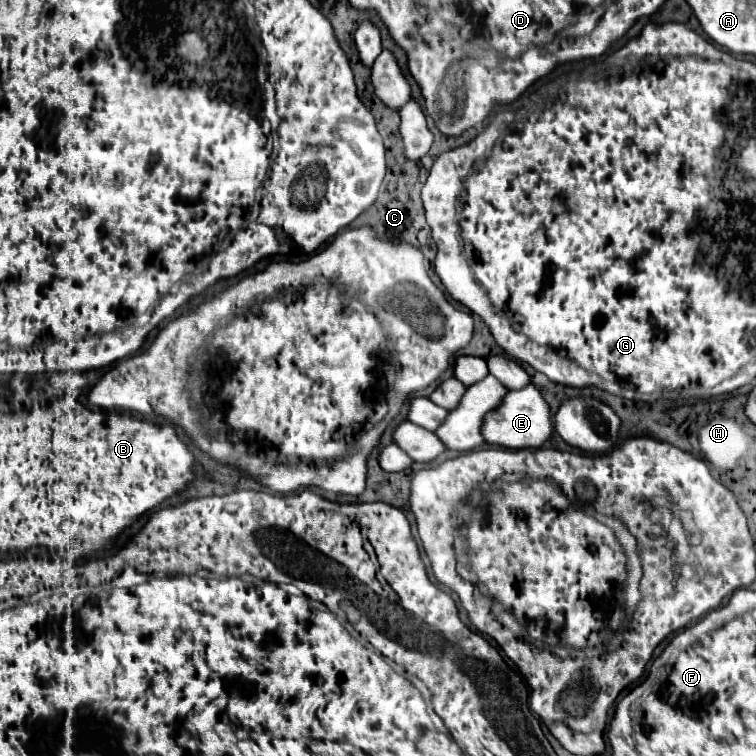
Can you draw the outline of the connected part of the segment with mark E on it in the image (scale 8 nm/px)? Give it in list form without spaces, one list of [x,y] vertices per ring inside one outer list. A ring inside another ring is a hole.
[[[530,383],[524,389],[510,389],[504,395],[504,401],[484,417],[484,425],[480,429],[484,433],[484,441],[490,445],[506,447],[506,449],[536,449],[542,447],[544,441],[552,433],[552,415],[550,407],[542,399],[540,391]]]

